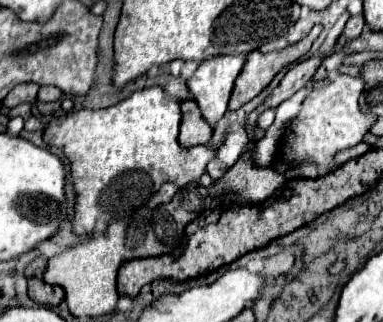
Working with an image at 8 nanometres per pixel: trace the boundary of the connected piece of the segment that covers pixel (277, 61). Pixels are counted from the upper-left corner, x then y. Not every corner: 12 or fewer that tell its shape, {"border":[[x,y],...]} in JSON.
{"border":[[319,37],[275,53],[253,51],[235,81],[229,109],[257,97],[281,69],[297,63]]}

